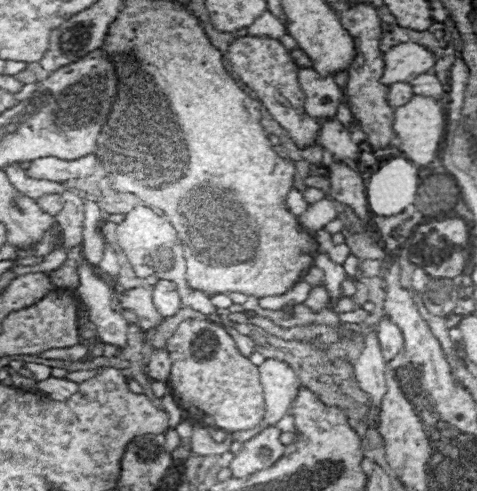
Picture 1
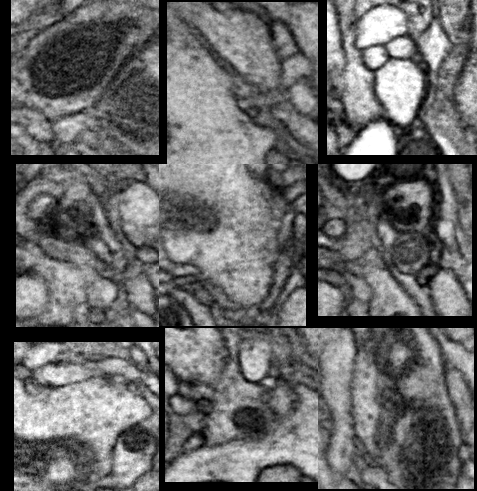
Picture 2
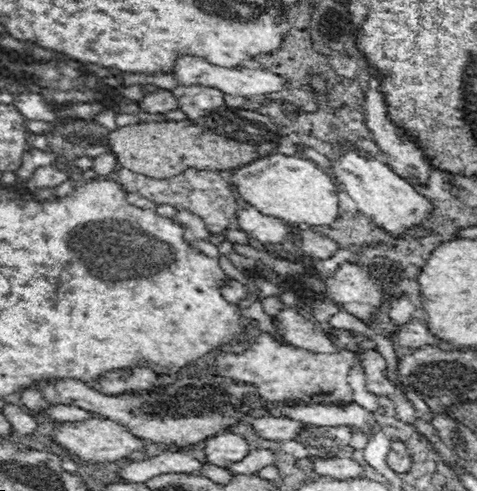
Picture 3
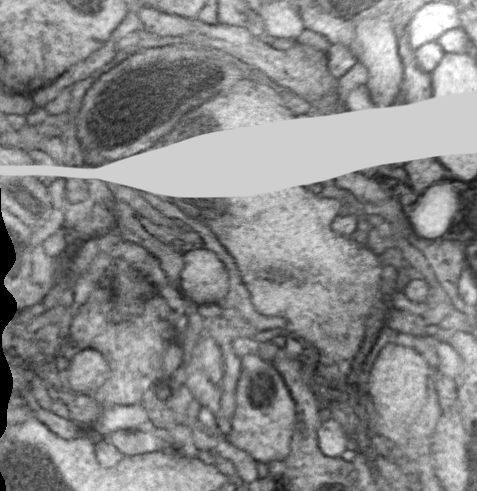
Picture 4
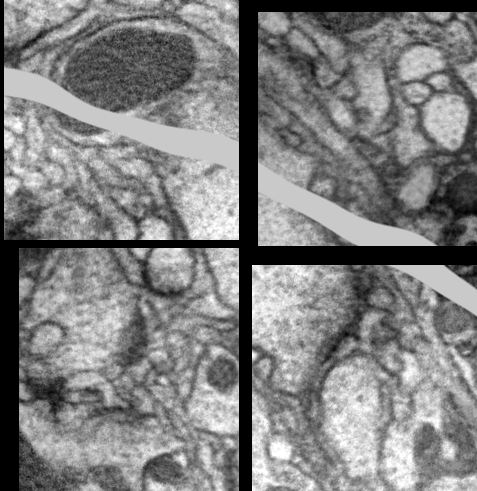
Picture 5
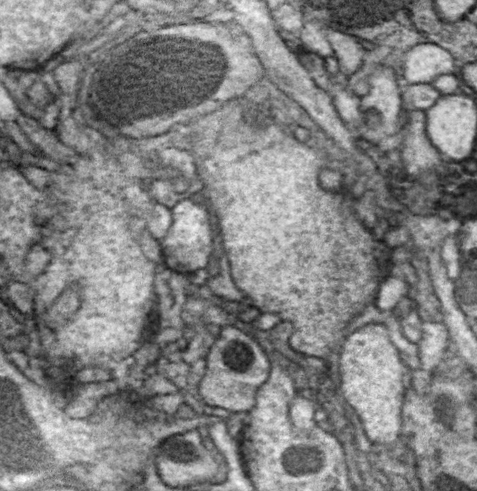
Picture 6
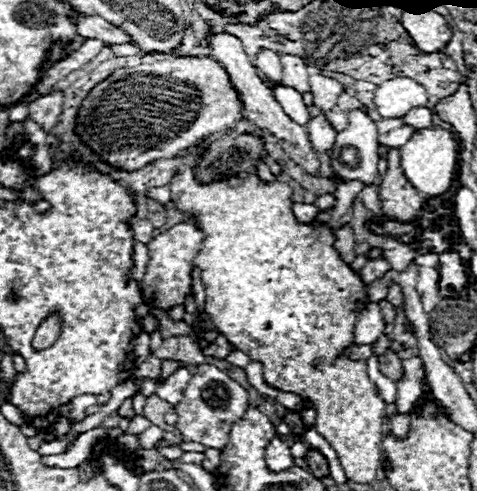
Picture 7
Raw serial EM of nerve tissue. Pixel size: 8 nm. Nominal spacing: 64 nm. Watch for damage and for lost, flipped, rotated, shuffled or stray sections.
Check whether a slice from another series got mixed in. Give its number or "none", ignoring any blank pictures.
3

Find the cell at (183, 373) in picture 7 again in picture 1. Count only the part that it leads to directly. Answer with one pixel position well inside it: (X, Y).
(140, 301)

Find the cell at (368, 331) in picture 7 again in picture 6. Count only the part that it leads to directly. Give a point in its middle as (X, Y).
(393, 288)

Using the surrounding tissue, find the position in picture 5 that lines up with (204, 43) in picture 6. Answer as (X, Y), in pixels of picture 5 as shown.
(175, 36)

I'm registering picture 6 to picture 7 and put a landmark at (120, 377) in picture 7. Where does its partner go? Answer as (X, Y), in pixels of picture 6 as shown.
(143, 341)

